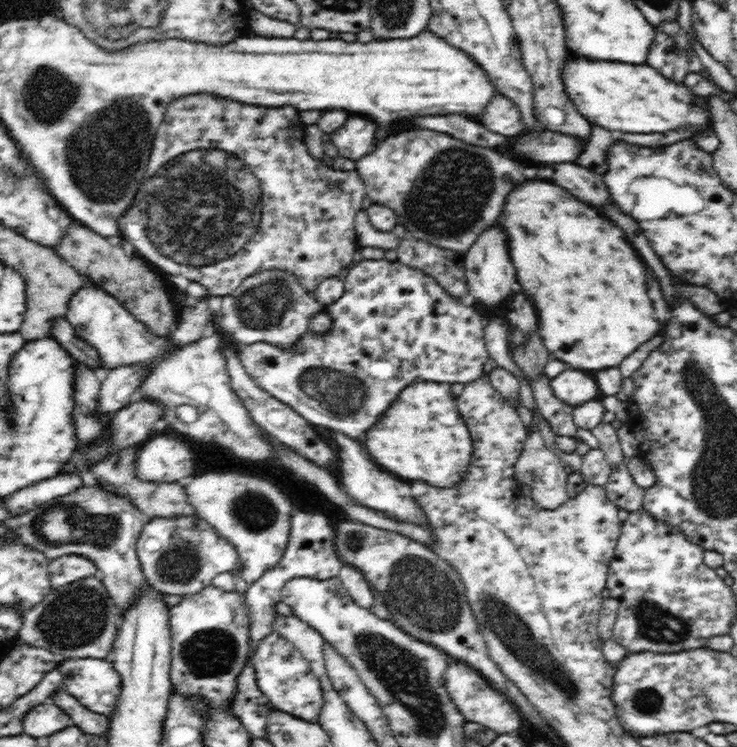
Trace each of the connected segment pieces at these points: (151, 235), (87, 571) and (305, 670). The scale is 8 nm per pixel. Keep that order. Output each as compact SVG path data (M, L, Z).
M210 93L181 96L171 100L153 140L145 172L146 178L138 188L130 209L119 219L121 239L128 241L146 262L152 262L168 274L184 276L190 282L200 283L208 290L210 296L224 297L233 294L246 278L272 268L281 268L294 275L302 289L308 293L314 293L328 278L342 278L347 268L354 263L353 257L358 248L354 221L356 213L362 209L364 196L367 196L366 187L354 169L333 169L328 167L323 159L312 157L306 149L302 132L304 126L300 126L298 110L290 106L258 107Z
M68 554L51 560L49 571L52 589L82 580L82 578L99 575L96 565L78 554Z
M276 632L270 633L255 644L251 662L254 665L258 689L266 695L276 710L293 714L301 720L318 722L324 706L321 682L312 672L304 655L289 640Z

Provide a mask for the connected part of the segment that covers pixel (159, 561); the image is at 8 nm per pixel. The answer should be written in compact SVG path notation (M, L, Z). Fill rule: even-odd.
M196 514L148 519L138 536L136 552L147 583L164 595L191 596L212 585L217 574L231 572L236 577L241 572L236 547Z

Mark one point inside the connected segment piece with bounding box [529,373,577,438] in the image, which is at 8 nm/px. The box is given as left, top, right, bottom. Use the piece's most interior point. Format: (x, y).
(558, 414)

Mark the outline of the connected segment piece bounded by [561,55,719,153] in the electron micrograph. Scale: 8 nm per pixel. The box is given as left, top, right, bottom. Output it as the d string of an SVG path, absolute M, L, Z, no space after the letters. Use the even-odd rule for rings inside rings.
M576 55L575 57L568 57L564 66L561 70L563 72L561 77L566 87L566 94L574 103L576 110L588 122L612 132L632 134L650 134L650 132L660 133L681 128L692 128L692 130L698 130L698 134L692 134L694 140L696 140L694 143L698 147L707 153L718 150L719 140L711 125L710 109L695 104L694 97L696 95L685 84L678 84L673 80L664 78L658 70L646 64L599 61Z

